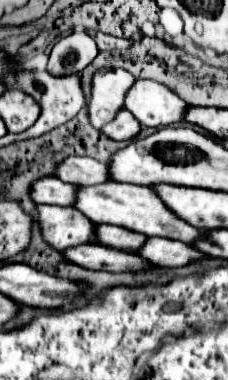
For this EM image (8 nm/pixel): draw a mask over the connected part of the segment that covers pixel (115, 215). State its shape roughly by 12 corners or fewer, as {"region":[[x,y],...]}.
{"region":[[78,186],[74,208],[144,236],[190,244],[198,228],[148,186]]}

